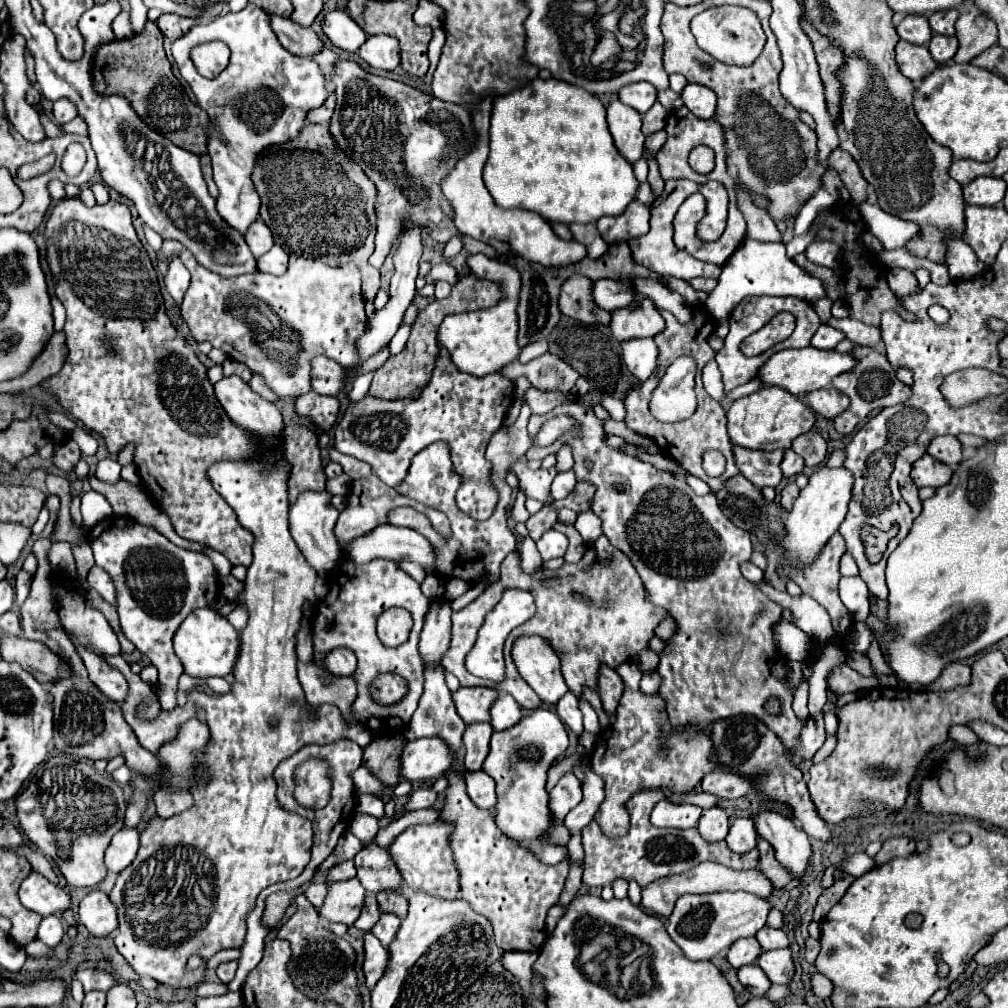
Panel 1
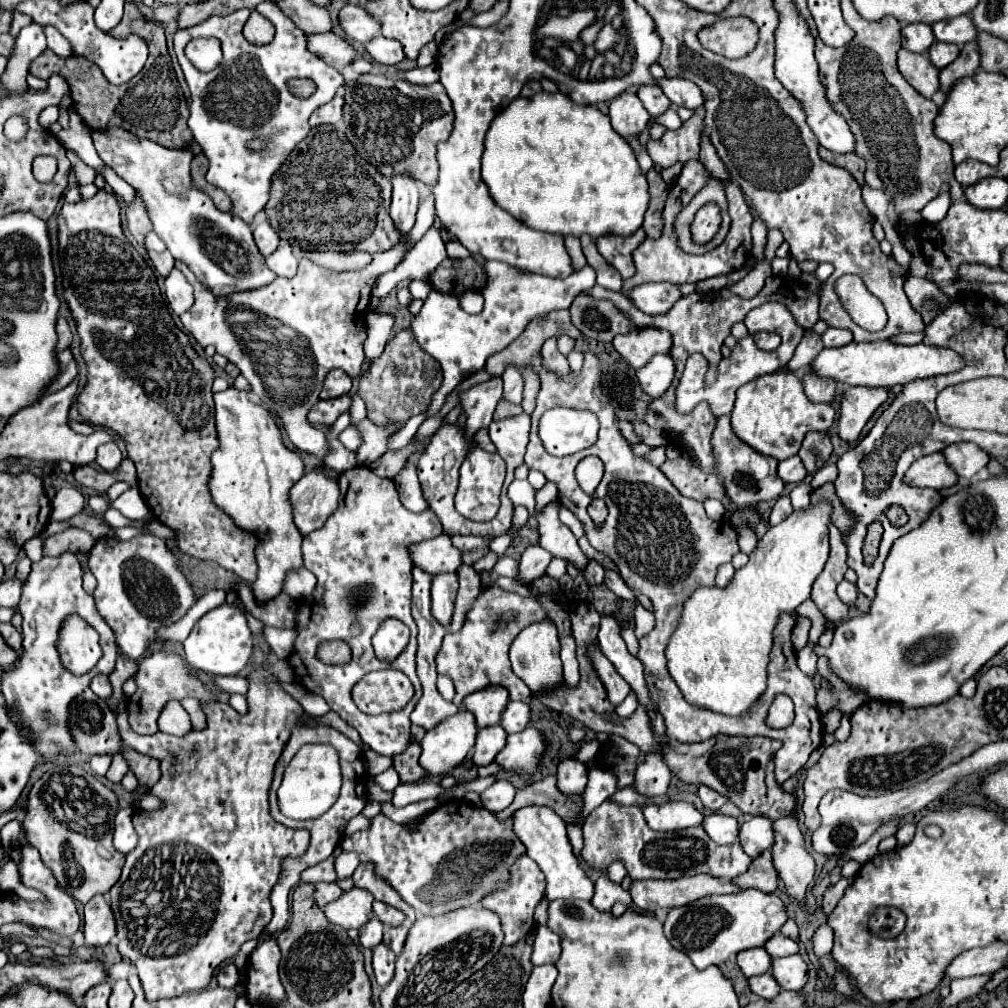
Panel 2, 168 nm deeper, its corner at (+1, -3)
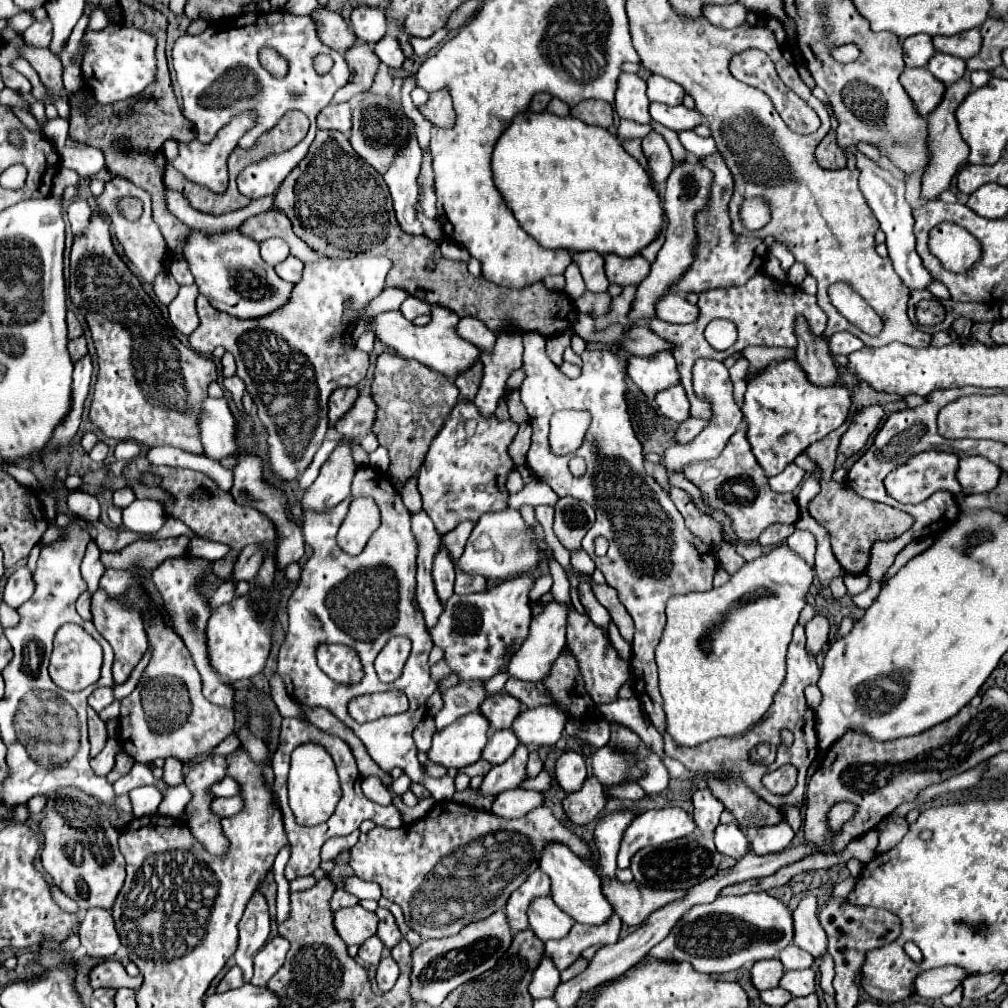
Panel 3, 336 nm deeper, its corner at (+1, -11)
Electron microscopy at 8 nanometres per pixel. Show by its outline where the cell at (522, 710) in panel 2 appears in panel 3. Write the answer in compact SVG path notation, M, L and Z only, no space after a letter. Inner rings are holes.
M543 705L535 709L525 709L513 721L513 731L523 745L547 745L553 747L567 723L567 715L555 705Z

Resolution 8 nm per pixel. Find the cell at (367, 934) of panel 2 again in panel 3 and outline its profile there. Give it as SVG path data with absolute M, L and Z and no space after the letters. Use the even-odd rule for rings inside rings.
M377 935L369 937L361 947L359 947L359 957L371 965L377 965L383 957L383 943Z

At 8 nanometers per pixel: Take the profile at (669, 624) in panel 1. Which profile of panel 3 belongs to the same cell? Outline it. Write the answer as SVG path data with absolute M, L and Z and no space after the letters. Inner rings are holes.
M561 497L555 503L553 531L563 547L581 549L581 539L595 521L595 511L591 505L577 501L573 497Z

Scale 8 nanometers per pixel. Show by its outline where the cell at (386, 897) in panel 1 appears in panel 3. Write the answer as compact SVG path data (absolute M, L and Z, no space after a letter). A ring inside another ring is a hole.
M377 909L375 911L377 917L379 917L379 929L377 929L377 937L383 941L383 945L387 949L393 949L399 941L401 941L401 931L397 929L397 923L395 923L395 917L391 915L389 909Z

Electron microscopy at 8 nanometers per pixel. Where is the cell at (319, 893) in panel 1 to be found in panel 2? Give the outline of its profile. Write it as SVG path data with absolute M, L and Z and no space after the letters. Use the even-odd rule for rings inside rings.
M317 883L315 885L315 901L319 907L325 907L329 901L335 901L341 897L341 889L337 883Z

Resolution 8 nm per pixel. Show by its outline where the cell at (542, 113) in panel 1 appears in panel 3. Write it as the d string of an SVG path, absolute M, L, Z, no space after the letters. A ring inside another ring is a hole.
M523 113L523 115L517 115L517 119L513 119L513 123L509 125L509 129L499 137L497 145L495 145L495 151L493 151L493 177L495 177L495 185L497 189L501 191L501 195L505 197L509 209L515 213L517 221L521 223L521 227L537 241L541 243L543 247L561 247L561 249L569 249L569 251L587 251L587 249L593 249L601 255L609 255L609 253L615 253L619 257L635 257L639 255L649 243L653 243L665 223L665 211L663 211L663 199L661 195L655 191L655 187L651 185L651 177L647 175L647 171L641 167L641 163L631 157L619 143L619 139L615 135L611 135L607 129L601 129L601 127L591 127L591 125L585 125L583 121L575 119L575 117L557 117L557 115L551 115L551 113Z

